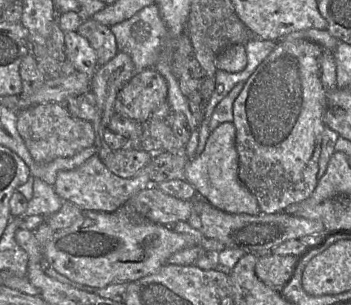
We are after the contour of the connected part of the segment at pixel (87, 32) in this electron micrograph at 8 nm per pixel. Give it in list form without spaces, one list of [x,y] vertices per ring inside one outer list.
[[[85,19],[79,26],[77,33],[84,37],[95,50],[98,66],[109,62],[119,51],[111,28],[93,19]]]

